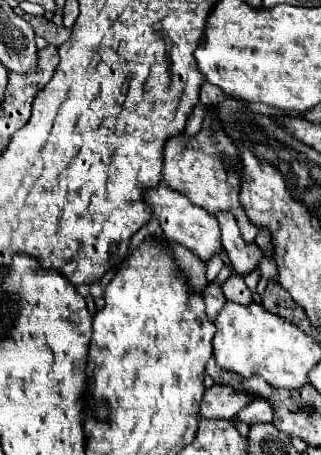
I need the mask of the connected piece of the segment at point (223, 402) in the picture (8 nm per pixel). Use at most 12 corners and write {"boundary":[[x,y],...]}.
{"boundary":[[224,384],[204,392],[202,418],[232,418],[254,400]]}

